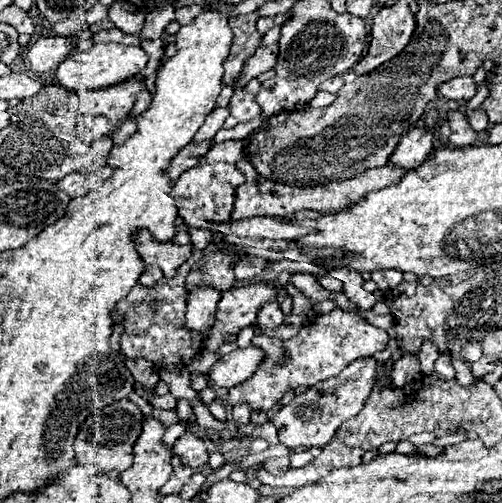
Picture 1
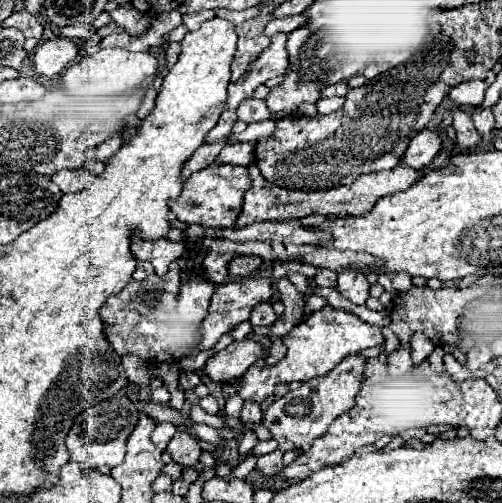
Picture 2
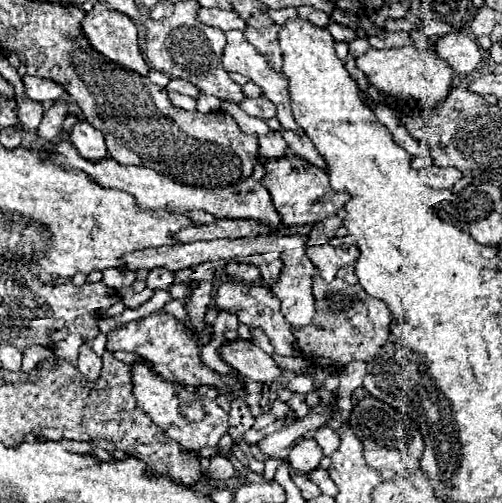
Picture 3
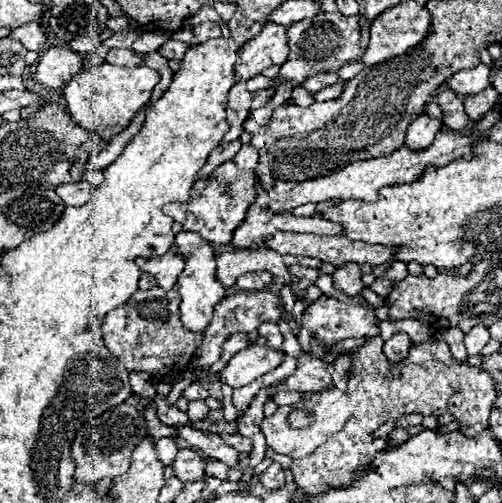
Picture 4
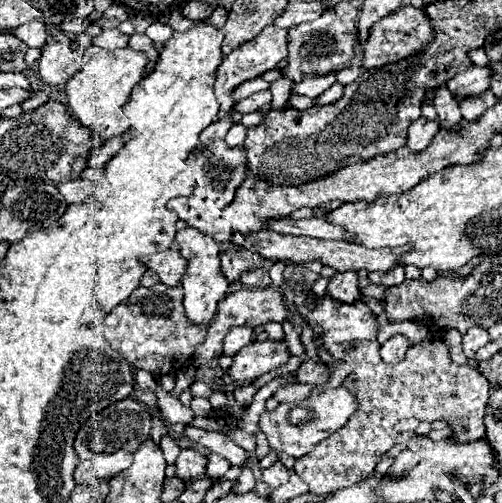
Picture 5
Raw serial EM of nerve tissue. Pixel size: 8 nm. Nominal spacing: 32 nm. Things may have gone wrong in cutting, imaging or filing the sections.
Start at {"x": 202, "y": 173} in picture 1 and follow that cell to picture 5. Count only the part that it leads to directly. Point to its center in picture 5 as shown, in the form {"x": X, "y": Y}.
{"x": 208, "y": 184}

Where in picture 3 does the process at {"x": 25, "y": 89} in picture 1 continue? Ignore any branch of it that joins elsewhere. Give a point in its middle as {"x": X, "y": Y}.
{"x": 501, "y": 86}

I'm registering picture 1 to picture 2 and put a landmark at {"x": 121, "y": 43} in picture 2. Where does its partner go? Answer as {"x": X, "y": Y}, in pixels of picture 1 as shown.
{"x": 113, "y": 39}

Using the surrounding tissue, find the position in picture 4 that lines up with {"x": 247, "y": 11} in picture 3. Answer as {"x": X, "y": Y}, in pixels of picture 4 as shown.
{"x": 262, "y": 4}

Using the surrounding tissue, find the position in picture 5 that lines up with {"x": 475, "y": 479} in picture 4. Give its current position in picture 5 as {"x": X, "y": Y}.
{"x": 472, "y": 482}

